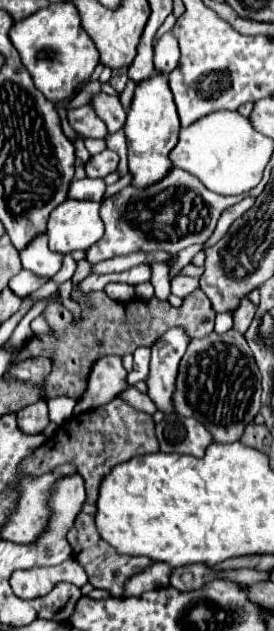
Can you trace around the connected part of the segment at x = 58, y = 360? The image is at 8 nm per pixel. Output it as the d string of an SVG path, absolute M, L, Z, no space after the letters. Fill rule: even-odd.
M195 289L183 299L181 307L171 307L167 301L157 301L155 297L151 301L141 301L141 299L131 299L129 303L119 303L113 301L101 293L89 293L93 301L97 301L97 313L85 313L81 311L81 321L73 325L73 315L63 307L63 305L47 305L47 309L41 313L49 327L55 331L53 337L41 335L41 337L31 337L21 351L17 361L29 359L29 357L49 357L53 361L53 373L49 381L45 383L45 395L47 399L57 397L57 395L67 395L79 399L81 393L85 391L87 385L87 373L99 357L105 355L125 355L133 353L133 349L141 345L153 345L157 337L161 337L167 329L171 327L185 327L189 337L205 337L205 333L211 331L211 323L215 317L215 311L211 307L211 301L201 289Z

